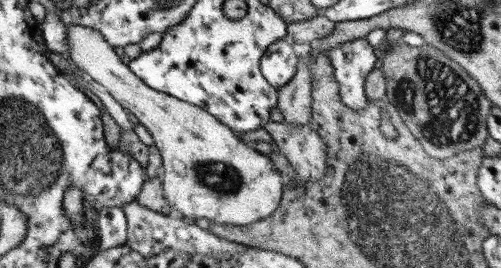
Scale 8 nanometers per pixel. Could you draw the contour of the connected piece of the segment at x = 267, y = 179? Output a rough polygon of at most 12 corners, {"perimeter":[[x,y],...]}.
{"perimeter":[[68,23],[67,56],[150,134],[172,214],[247,226],[284,180],[202,107]]}

